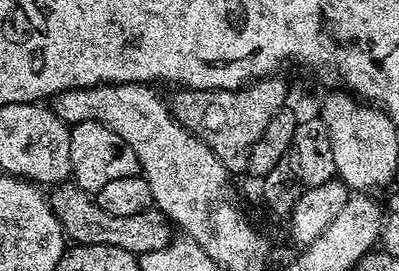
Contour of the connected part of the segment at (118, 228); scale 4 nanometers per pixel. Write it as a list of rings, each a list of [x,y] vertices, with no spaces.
[[[64,182],[53,187],[50,192],[52,207],[63,225],[67,239],[76,244],[97,244],[98,246],[118,246],[127,252],[143,254],[162,250],[173,239],[174,228],[167,216],[159,210],[149,210],[138,214],[115,216],[106,214],[91,192],[83,192],[75,183]]]

